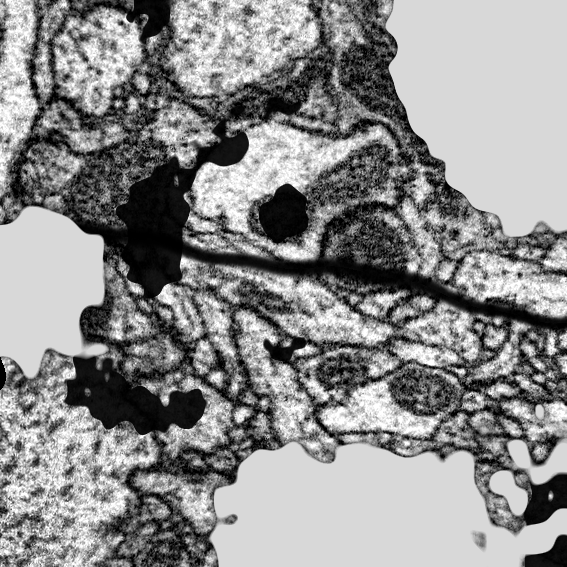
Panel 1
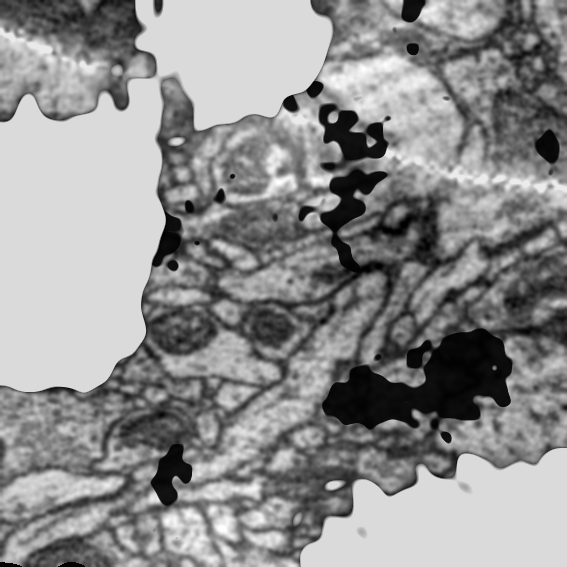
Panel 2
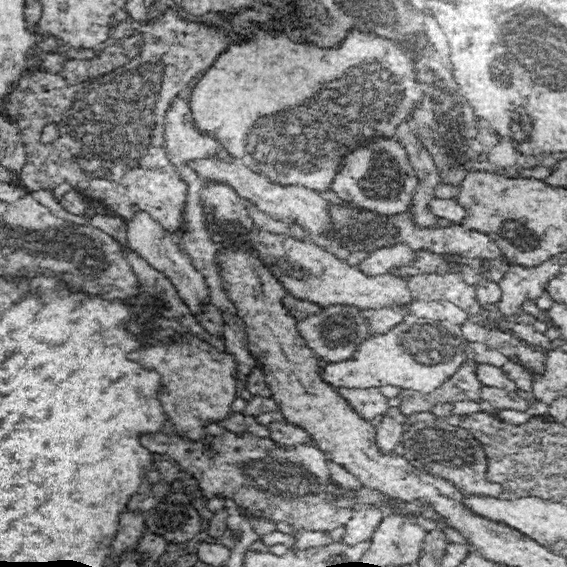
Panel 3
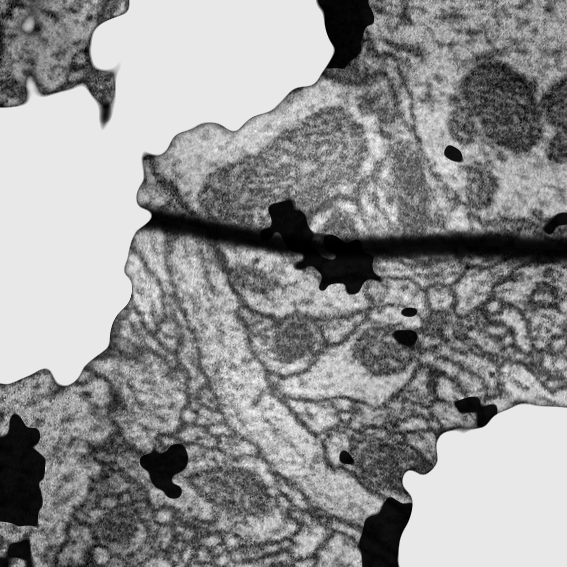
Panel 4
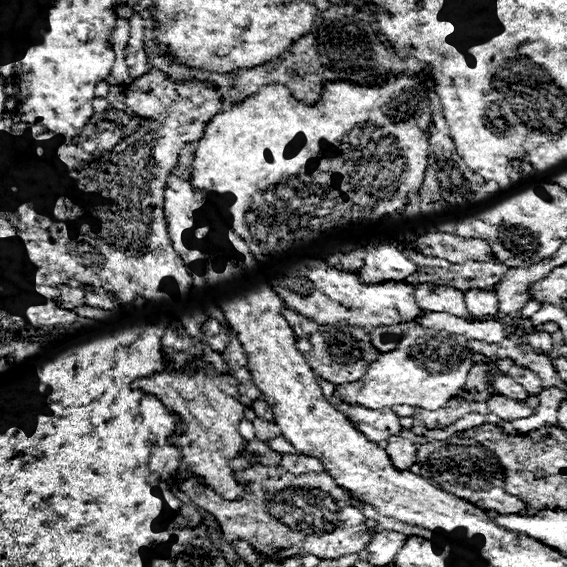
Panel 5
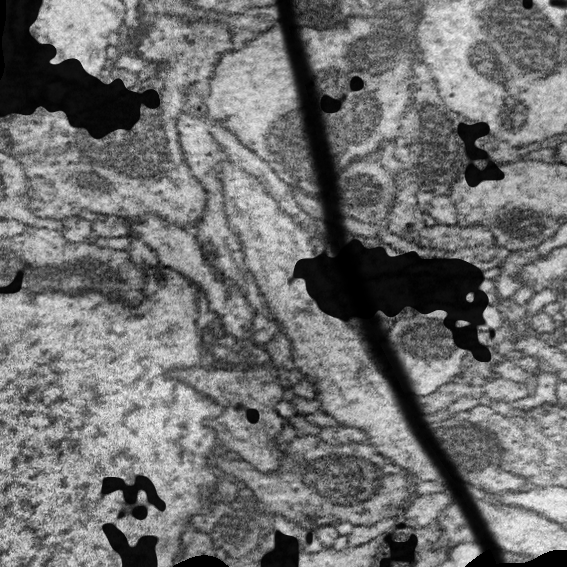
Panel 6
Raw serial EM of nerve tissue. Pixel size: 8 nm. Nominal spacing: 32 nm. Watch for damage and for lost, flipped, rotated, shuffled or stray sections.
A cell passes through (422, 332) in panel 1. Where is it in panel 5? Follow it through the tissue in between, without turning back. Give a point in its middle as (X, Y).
(443, 299)

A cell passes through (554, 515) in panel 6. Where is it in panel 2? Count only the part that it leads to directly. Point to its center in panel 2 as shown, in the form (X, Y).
(33, 494)

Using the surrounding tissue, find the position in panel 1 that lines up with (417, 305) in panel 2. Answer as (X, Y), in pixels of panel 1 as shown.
(197, 332)

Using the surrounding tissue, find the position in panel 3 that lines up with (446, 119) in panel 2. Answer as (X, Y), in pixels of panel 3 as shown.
(208, 97)

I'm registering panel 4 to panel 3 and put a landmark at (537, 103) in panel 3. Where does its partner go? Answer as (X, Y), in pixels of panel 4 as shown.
(495, 161)

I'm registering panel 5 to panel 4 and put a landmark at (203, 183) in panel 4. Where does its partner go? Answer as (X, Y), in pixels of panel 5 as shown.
(245, 206)

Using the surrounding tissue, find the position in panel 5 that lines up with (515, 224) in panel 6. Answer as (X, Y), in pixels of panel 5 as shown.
(516, 241)

